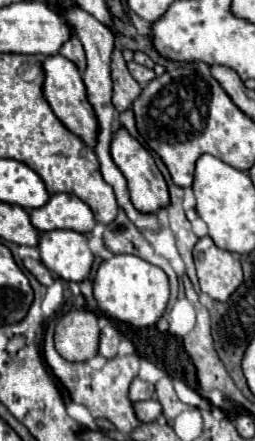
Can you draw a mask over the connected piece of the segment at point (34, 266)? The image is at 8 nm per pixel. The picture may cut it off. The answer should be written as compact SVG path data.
M25 258L23 260L23 266L43 284L43 286L51 286L55 280L53 280L53 274L39 262L39 260L33 260L33 258Z

